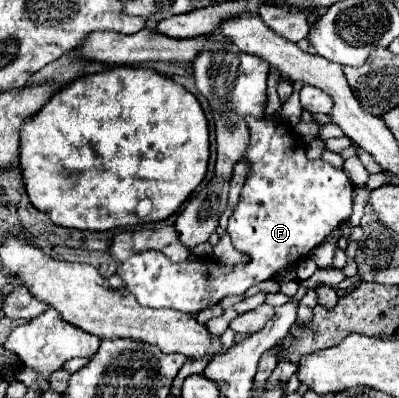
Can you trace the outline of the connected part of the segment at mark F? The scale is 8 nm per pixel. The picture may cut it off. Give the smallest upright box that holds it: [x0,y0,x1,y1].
[117,118,353,314]

